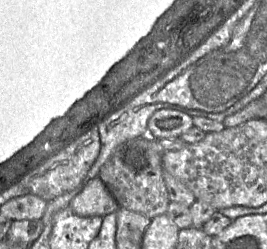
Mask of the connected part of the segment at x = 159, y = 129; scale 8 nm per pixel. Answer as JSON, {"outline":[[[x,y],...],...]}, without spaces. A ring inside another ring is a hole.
{"outline":[[[174,109],[155,111],[148,120],[148,135],[156,140],[177,138],[193,127],[192,117]]]}

